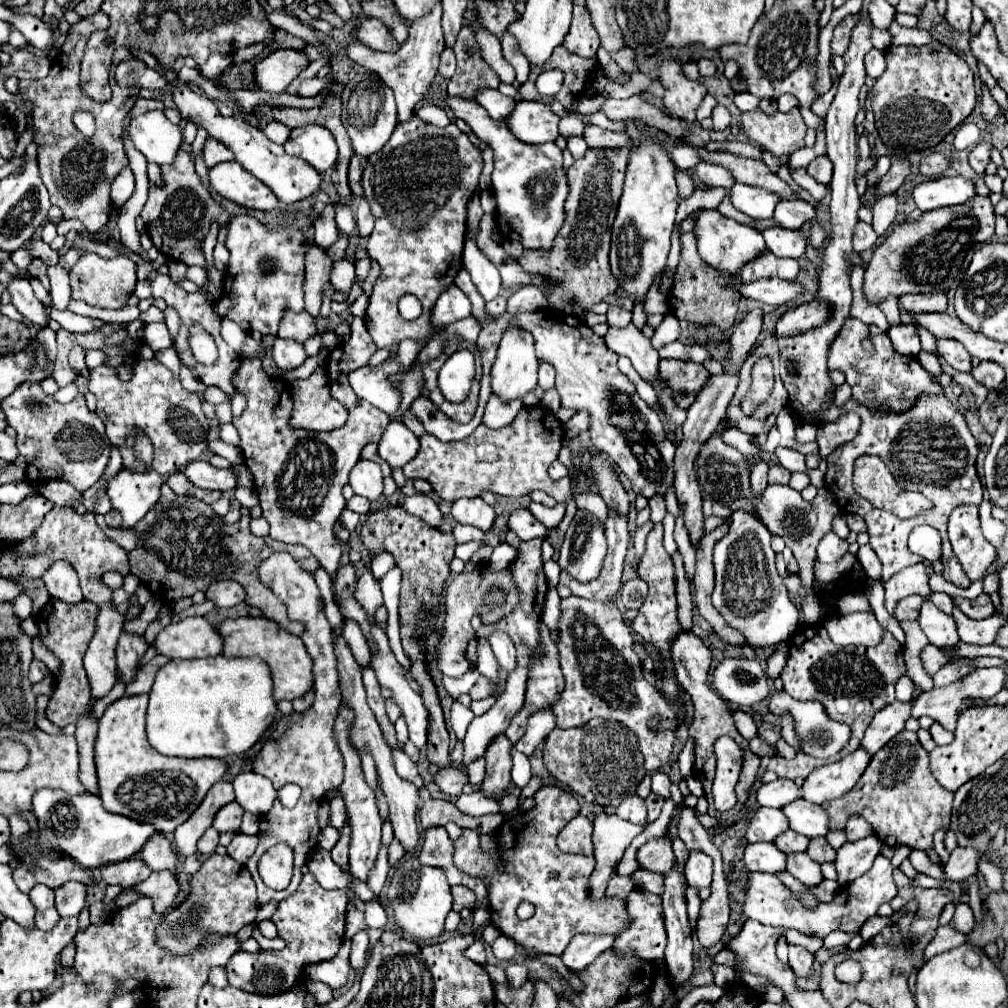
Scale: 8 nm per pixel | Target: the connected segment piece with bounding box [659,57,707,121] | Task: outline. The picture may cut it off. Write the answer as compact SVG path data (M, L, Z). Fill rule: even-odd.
M665 59L659 65L659 81L665 87L665 107L685 121L695 121L695 109L705 97L707 89L701 81L691 81L683 73L679 59Z

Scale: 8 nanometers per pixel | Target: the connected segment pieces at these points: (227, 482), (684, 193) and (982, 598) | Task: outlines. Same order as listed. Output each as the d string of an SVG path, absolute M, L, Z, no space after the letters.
M207 461L189 463L183 469L183 475L187 475L187 479L195 487L201 487L201 489L225 491L225 489L233 489L235 487L235 475L231 473L231 469L215 469Z
M677 171L677 187L679 187L679 197L681 199L685 199L685 197L689 197L693 193L695 185L693 185L693 179L689 177L689 173Z
M979 595L975 599L961 599L961 597L953 597L953 603L971 619L985 619L989 617L995 609L993 603L989 599L989 595Z

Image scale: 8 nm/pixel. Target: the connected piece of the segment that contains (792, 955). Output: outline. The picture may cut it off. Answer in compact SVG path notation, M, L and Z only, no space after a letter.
M789 945L789 967L797 977L811 977L815 971L815 957L799 945Z

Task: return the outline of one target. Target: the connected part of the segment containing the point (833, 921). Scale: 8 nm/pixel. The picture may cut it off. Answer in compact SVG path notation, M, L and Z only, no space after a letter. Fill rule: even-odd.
M877 855L873 867L861 875L859 879L855 879L851 885L843 887L833 901L829 903L819 903L819 907L815 911L805 909L797 899L791 897L789 889L771 873L747 873L747 889L745 889L745 901L741 905L743 915L747 919L755 919L763 925L773 925L773 927L787 927L787 929L797 929L805 935L813 935L813 937L825 937L833 931L843 931L849 935L857 935L861 925L871 917L877 915L879 905L889 903L895 895L897 895L897 887L891 879L891 871L893 865L885 855Z

